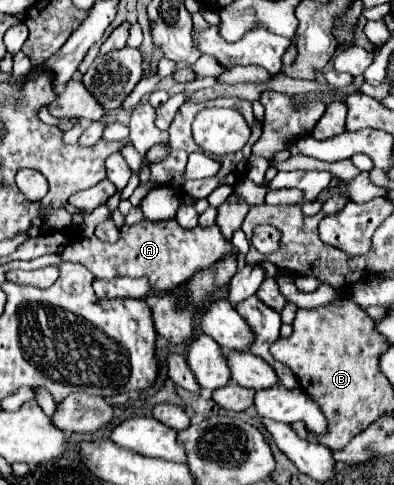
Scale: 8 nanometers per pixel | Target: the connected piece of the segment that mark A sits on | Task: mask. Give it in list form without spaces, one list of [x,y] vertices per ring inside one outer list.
[[[174,219],[170,221],[142,221],[140,225],[124,225],[122,235],[116,243],[102,243],[100,239],[80,239],[64,249],[66,261],[78,261],[86,265],[96,279],[112,277],[148,277],[152,289],[174,291],[188,283],[198,271],[212,267],[216,261],[236,253],[232,241],[228,241],[220,227],[214,223],[210,227],[196,225],[194,229],[180,227]]]

